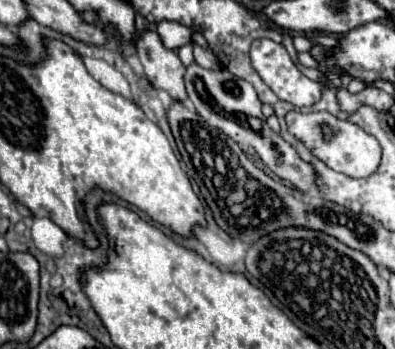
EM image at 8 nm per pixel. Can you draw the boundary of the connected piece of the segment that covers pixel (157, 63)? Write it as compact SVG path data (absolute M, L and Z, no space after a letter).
M144 31L140 35L140 39L136 41L136 51L144 65L144 73L148 81L156 89L164 89L172 99L186 103L188 101L184 89L186 67L182 65L178 53L166 49L158 39L158 33L154 31Z

